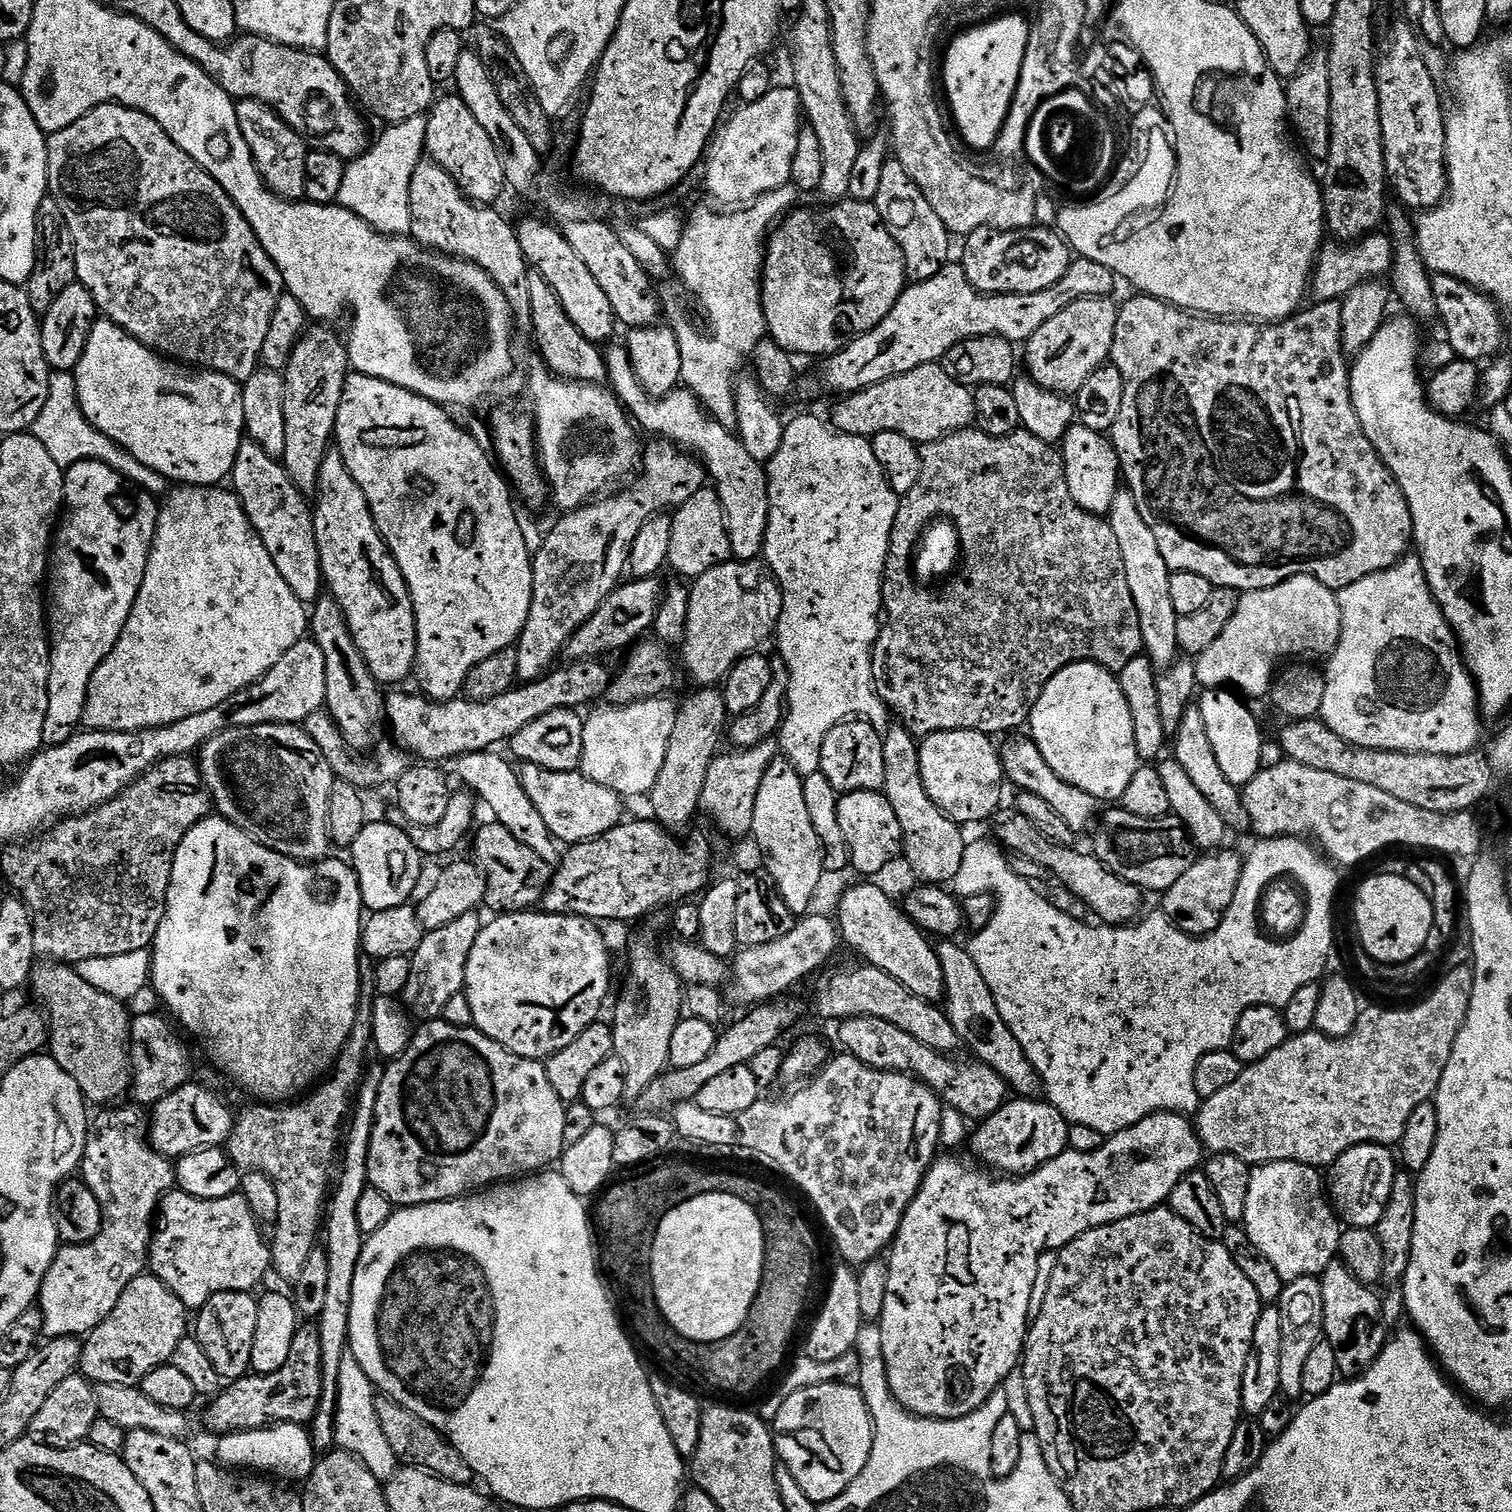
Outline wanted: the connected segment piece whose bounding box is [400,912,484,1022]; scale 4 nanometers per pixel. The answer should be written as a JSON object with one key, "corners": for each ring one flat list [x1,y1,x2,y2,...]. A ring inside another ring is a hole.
{"corners":[[476,912,464,914,462,918,450,922,449,926,425,933,422,942,413,952,410,979,406,982,400,998,408,1014,417,1021,439,1019,450,998,463,991,466,962,484,925,479,916]]}

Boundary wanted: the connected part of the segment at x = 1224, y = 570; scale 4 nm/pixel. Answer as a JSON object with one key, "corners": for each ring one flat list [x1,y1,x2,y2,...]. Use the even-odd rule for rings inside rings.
{"corners":[[1132,294,1125,304,1119,305,1110,360,1122,374,1124,393,1122,410,1110,439,1120,459,1123,483,1134,494,1138,511,1146,526,1150,526,1169,570,1202,574,1216,588,1233,588,1238,594,1273,588,1295,576,1314,576,1322,586,1339,590,1386,570,1409,555,1414,541,1408,499,1374,450,1370,438,1366,438,1354,410,1350,360,1342,346,1342,306,1339,300,1327,300,1311,307,1279,322,1233,322,1186,312,1143,294]]}

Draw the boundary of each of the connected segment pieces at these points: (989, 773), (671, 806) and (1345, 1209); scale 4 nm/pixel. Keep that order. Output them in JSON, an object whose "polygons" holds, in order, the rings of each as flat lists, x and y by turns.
{"polygons":[[[950,730,923,737,920,745,922,786,930,794,930,802,961,826,991,821,1001,811,1006,777,1002,752,991,735,974,730]],[[704,686,696,691,700,692,679,705,674,730,670,734,670,746,666,746,666,762,662,762,658,782,654,782,650,793,651,815,657,824,669,830,684,828,698,816,706,770,710,770,712,761,721,751,720,743,725,743,726,729,730,724,724,693,719,687]],[[1359,1144,1340,1155,1329,1167,1326,1178,1330,1202,1341,1223,1352,1228,1373,1229,1389,1201,1397,1171,1395,1155,1387,1145]]]}

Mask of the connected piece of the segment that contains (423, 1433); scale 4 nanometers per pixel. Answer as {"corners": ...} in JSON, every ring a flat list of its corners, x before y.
{"corners":[[387,1398,377,1399,376,1413,378,1422,382,1422,382,1430,386,1433,386,1439,389,1440,401,1465,409,1468,423,1468,425,1472,430,1472,433,1476,442,1478,446,1482,466,1485,473,1483,472,1471,470,1466,466,1466,462,1454,458,1454,458,1450,454,1450,454,1446,449,1442,447,1436,434,1430,434,1426,422,1422,422,1418,418,1418,418,1414,410,1414,410,1410,406,1410,398,1402]]}

